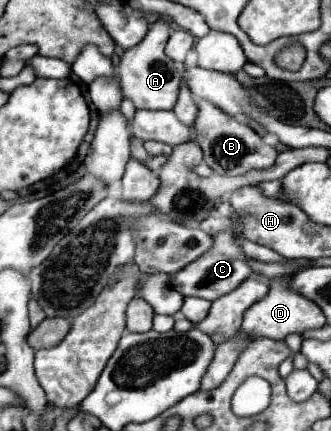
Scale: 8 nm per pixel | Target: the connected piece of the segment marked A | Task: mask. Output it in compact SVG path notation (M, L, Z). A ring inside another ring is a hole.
M156 20L150 26L150 32L146 38L134 46L130 52L124 52L118 68L118 76L122 82L122 92L124 98L130 98L136 108L146 108L146 110L172 110L176 100L178 100L178 88L180 88L180 72L176 64L164 54L166 40L170 36L172 28L164 20Z

